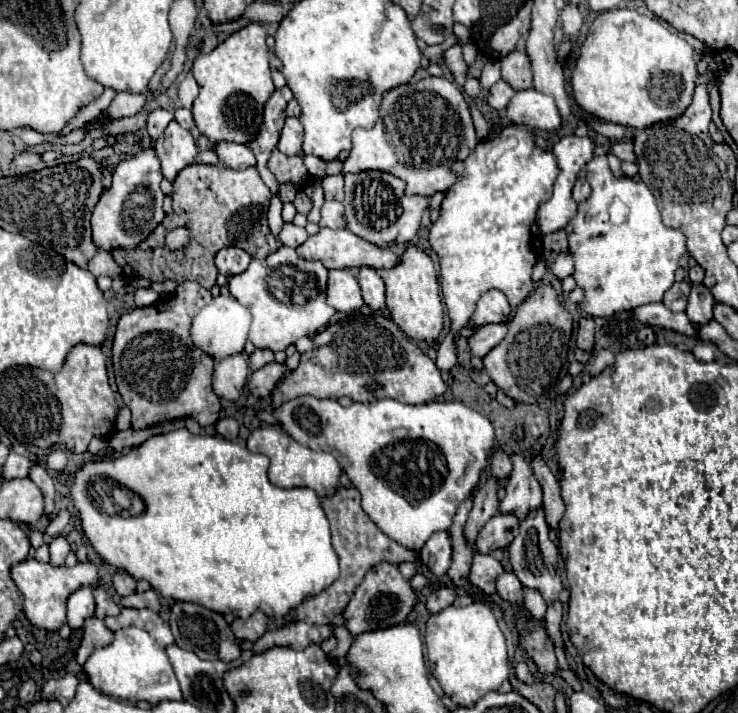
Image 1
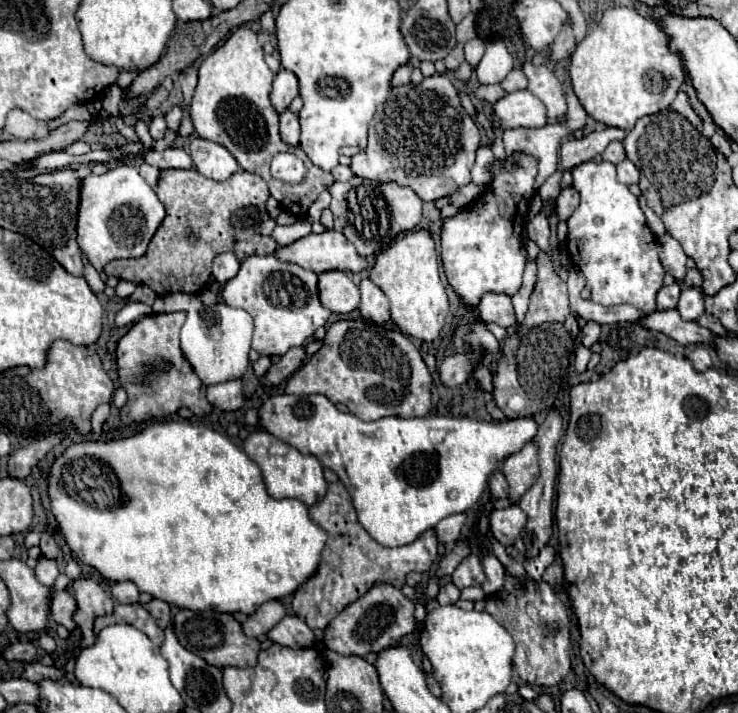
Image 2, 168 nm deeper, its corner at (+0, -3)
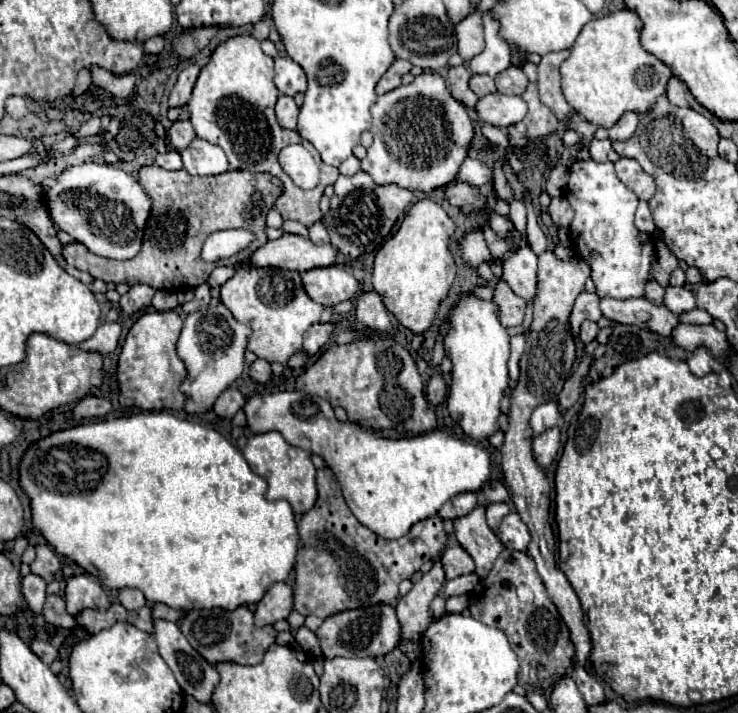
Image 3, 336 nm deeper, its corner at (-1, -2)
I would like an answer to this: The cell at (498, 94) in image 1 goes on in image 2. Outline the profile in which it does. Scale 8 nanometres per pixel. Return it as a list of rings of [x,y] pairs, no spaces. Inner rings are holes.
[[[479,85],[475,95],[477,95],[477,99],[487,101],[487,103],[493,105],[493,103],[497,103],[505,95],[505,91],[501,89],[501,85]]]

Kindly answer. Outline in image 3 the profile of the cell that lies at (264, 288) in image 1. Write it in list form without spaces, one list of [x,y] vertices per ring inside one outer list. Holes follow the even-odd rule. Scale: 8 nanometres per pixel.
[[[240,266],[236,274],[222,286],[222,304],[234,314],[234,318],[252,328],[248,350],[268,362],[286,364],[300,346],[304,332],[320,322],[324,306],[316,304],[304,290],[300,272],[282,268],[256,268]]]

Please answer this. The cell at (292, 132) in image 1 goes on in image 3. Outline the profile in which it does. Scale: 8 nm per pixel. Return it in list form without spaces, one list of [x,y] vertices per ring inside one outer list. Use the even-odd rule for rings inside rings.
[[[280,96],[276,104],[276,118],[282,128],[296,130],[296,118],[298,118],[298,106],[294,104],[292,96]]]

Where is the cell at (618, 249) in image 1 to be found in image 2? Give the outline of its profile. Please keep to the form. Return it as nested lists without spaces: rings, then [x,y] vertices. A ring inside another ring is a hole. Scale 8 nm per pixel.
[[[587,161],[571,169],[573,189],[579,193],[581,203],[567,221],[567,251],[573,267],[577,267],[587,277],[587,287],[591,289],[591,299],[599,305],[633,305],[643,313],[655,311],[655,295],[663,287],[665,269],[659,261],[659,245],[651,233],[645,213],[637,197],[627,185],[619,183],[615,177],[615,165],[607,161]]]

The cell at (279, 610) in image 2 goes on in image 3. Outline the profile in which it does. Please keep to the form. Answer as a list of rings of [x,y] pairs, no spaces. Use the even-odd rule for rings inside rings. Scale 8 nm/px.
[[[276,582],[268,588],[254,612],[254,624],[258,628],[288,618],[292,612],[292,588],[284,582]]]

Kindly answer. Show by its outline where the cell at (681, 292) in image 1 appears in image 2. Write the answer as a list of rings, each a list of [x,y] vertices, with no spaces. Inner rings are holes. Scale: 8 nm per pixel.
[[[679,283],[661,287],[661,289],[659,289],[659,295],[657,295],[657,309],[659,309],[659,311],[673,309],[673,307],[677,305],[679,293],[681,293],[681,285],[679,285]]]

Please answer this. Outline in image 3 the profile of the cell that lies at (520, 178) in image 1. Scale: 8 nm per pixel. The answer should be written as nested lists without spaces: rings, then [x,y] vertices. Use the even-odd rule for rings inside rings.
[[[480,230],[464,232],[464,236],[458,240],[458,246],[460,246],[460,256],[462,256],[464,264],[470,268],[478,268],[482,262],[492,264],[492,260],[494,260]]]

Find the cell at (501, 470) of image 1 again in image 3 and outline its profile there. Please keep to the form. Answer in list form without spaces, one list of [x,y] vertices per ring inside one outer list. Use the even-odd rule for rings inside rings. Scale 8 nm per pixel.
[[[498,480],[488,482],[488,484],[484,486],[482,492],[486,494],[488,502],[508,502],[508,500],[510,500],[510,492],[508,492],[508,488],[506,488],[502,482],[498,482]]]

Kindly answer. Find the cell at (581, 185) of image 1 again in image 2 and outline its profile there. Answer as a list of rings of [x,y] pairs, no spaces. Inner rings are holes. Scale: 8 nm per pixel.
[[[565,187],[557,199],[555,199],[555,209],[557,209],[557,219],[559,221],[567,221],[573,211],[577,209],[579,205],[579,193],[573,189],[573,187]]]

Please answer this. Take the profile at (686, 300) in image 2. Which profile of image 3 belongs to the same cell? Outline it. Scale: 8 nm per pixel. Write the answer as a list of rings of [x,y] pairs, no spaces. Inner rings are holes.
[[[666,288],[666,296],[664,296],[664,306],[668,310],[672,310],[674,314],[684,314],[692,308],[696,308],[696,298],[688,288]]]

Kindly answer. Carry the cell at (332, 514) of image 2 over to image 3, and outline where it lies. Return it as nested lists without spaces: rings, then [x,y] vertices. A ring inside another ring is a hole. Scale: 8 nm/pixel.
[[[318,470],[316,482],[318,500],[298,522],[302,540],[294,566],[294,608],[302,616],[318,616],[320,620],[326,620],[328,616],[350,608],[378,602],[394,604],[398,600],[398,584],[418,572],[426,560],[438,558],[446,548],[448,536],[444,534],[442,518],[438,514],[436,518],[426,518],[412,526],[400,540],[384,540],[362,526],[348,510],[332,470]]]

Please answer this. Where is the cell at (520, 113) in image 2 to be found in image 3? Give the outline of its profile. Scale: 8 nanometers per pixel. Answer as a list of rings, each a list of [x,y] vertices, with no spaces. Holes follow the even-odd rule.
[[[500,92],[488,94],[480,98],[476,104],[476,116],[492,126],[508,128],[512,124],[522,122],[522,118],[528,112],[528,104],[522,96],[504,96]]]

